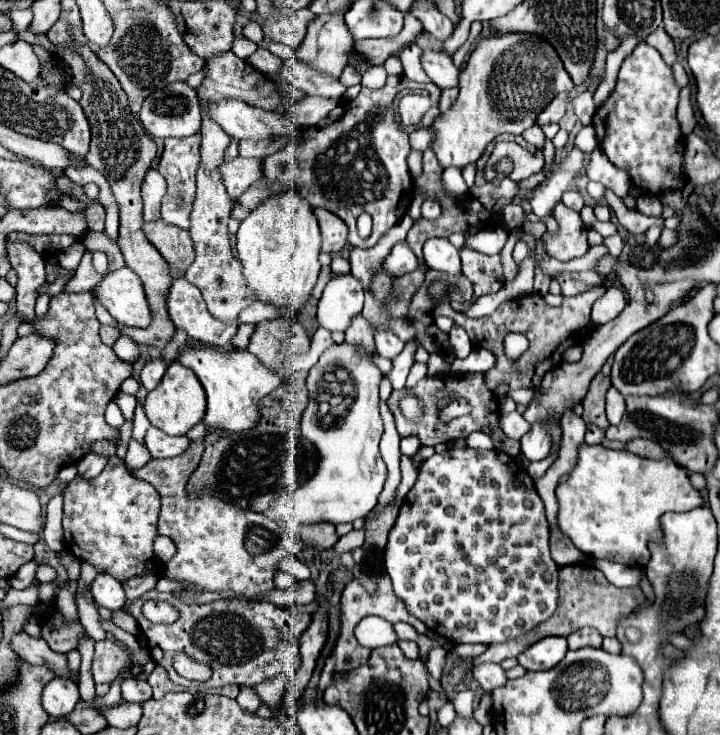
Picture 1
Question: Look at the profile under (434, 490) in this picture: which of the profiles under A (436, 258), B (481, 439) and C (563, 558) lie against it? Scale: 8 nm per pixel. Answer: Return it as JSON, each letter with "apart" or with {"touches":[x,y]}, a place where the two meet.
{"A":"apart","B":{"touches":[479,448]},"C":{"touches":[549,548]}}

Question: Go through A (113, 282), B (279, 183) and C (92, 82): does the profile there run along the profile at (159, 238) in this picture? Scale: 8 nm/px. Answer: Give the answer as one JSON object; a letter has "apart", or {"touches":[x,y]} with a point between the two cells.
{"A":"apart","B":"apart","C":{"touches":[162,255]}}

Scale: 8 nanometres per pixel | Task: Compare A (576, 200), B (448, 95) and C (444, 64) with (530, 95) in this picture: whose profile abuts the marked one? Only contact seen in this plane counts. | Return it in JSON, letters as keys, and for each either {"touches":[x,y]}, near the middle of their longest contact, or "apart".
{"A":"apart","B":{"touches":[453,102]},"C":{"touches":[458,78]}}

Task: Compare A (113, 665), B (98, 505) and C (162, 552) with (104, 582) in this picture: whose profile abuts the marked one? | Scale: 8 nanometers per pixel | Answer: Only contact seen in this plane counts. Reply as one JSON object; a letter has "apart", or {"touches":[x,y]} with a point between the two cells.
{"A":"apart","B":{"touches":[111,575]},"C":"apart"}

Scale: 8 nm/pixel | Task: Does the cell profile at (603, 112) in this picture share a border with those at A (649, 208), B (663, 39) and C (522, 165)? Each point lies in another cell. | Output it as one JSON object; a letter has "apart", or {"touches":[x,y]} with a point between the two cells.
{"A":{"touches":[649,195]},"B":{"touches":[658,52]},"C":"apart"}

